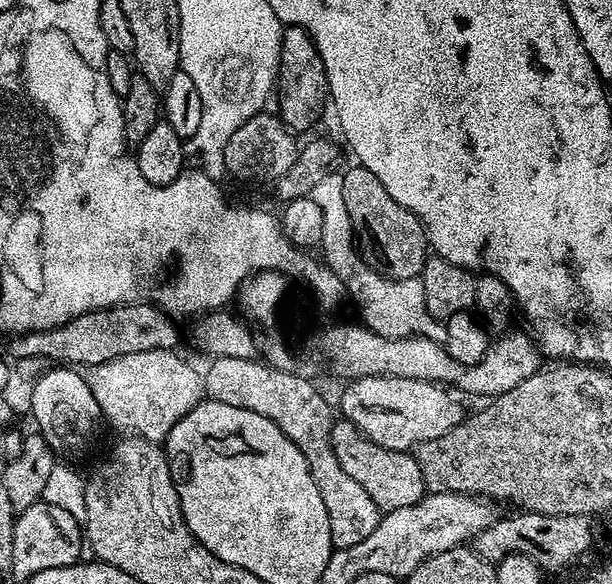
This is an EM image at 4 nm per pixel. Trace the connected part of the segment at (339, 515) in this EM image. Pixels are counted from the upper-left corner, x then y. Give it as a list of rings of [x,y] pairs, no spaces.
[[[227,356],[213,358],[210,363],[209,371],[205,370],[203,377],[204,393],[212,401],[247,408],[251,412],[259,412],[259,416],[267,416],[267,420],[271,420],[271,424],[275,424],[275,428],[279,428],[279,432],[283,432],[283,436],[287,436],[287,440],[303,452],[303,460],[307,460],[307,468],[311,468],[311,476],[315,476],[319,496],[323,496],[327,520],[331,520],[333,549],[351,548],[351,544],[367,540],[367,536],[371,536],[380,524],[383,511],[356,480],[351,480],[351,476],[343,472],[339,460],[335,460],[335,452],[331,448],[335,410],[312,386],[314,383],[301,374],[283,372],[257,358]]]

